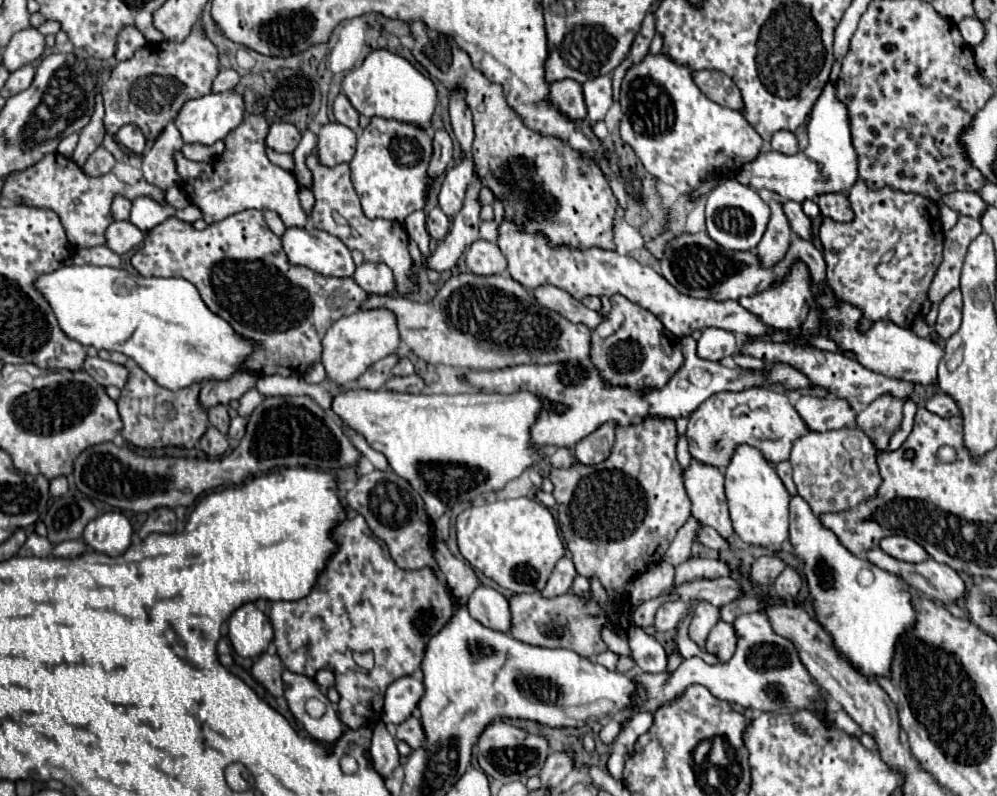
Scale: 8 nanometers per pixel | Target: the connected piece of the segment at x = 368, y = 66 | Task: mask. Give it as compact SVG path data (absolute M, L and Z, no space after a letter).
M374 50L366 60L342 78L342 92L350 104L364 116L394 118L408 124L418 124L422 130L432 130L432 116L438 106L438 90L430 78L420 74L406 58L388 50Z

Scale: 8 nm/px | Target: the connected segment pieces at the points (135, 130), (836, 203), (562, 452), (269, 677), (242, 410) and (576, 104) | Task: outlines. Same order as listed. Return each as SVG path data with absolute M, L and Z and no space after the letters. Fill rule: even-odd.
M134 124L122 126L122 128L116 132L116 138L118 138L118 142L122 142L132 154L144 154L146 138L142 136L142 132L140 132L138 126L134 126Z
M822 194L816 198L816 204L820 206L822 216L830 216L838 222L850 222L854 220L854 212L850 212L850 200L846 194Z
M558 448L554 454L550 454L548 460L552 462L554 468L570 468L570 466L576 464L576 456L568 448Z
M268 652L258 658L258 662L252 666L252 676L264 684L264 688L272 696L284 696L284 684L282 684L282 672L284 666L278 656L270 656Z
M252 388L252 390L248 390L248 392L238 400L236 410L238 410L238 414L240 414L242 418L246 418L246 416L252 414L252 410L254 410L260 402L262 402L262 394L260 394L256 388Z
M560 80L550 86L548 102L556 106L568 120L584 120L586 104L582 96L582 86L574 80Z

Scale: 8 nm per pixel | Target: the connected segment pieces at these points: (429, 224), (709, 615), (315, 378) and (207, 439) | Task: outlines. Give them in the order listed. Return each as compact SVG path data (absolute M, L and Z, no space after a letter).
M436 206L426 216L426 228L428 228L428 234L440 242L446 238L446 232L450 230L450 218Z
M700 602L692 614L692 622L690 622L690 638L704 648L706 636L712 630L712 626L720 620L720 608L708 604L708 602Z
M320 362L314 364L314 366L304 374L304 380L306 380L308 384L318 384L318 382L322 382L324 378L326 378L326 374L324 374L324 368L322 368Z
M210 426L200 440L200 448L204 454L208 454L208 458L218 458L228 452L228 440L214 426Z

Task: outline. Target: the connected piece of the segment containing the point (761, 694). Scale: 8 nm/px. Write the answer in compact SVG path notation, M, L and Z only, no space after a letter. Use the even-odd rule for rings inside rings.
M762 612L738 616L738 620L734 620L734 632L738 638L738 646L736 646L736 652L730 658L730 662L709 665L699 657L692 657L684 660L674 674L666 674L666 672L664 674L640 674L636 678L636 682L642 690L648 692L648 700L644 704L640 704L640 710L654 710L654 708L668 704L670 700L678 698L692 684L702 684L716 698L726 700L726 702L736 702L736 704L740 704L744 708L752 708L752 710L772 712L778 708L786 708L786 710L794 710L794 708L810 710L814 706L820 710L826 708L826 702L824 702L820 690L816 688L816 684L810 680L808 670L800 662L794 644L790 640L774 634L768 618ZM768 684L778 684L780 694L778 696L768 694L768 690L766 690Z

